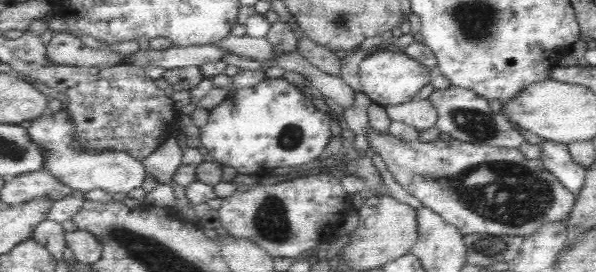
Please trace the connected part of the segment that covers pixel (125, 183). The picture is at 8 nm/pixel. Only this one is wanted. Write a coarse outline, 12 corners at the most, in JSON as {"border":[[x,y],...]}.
{"border":[[64,109],[32,119],[43,169],[74,192],[130,193],[138,158],[78,150]]}

